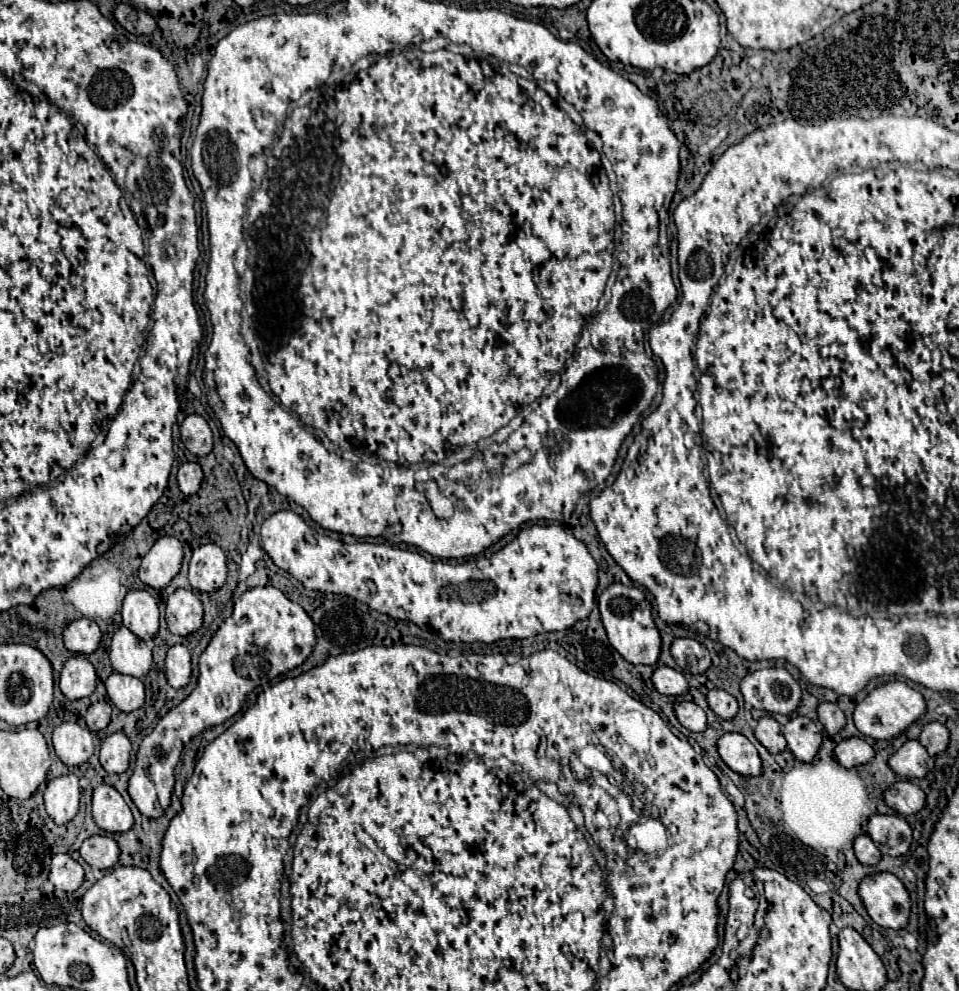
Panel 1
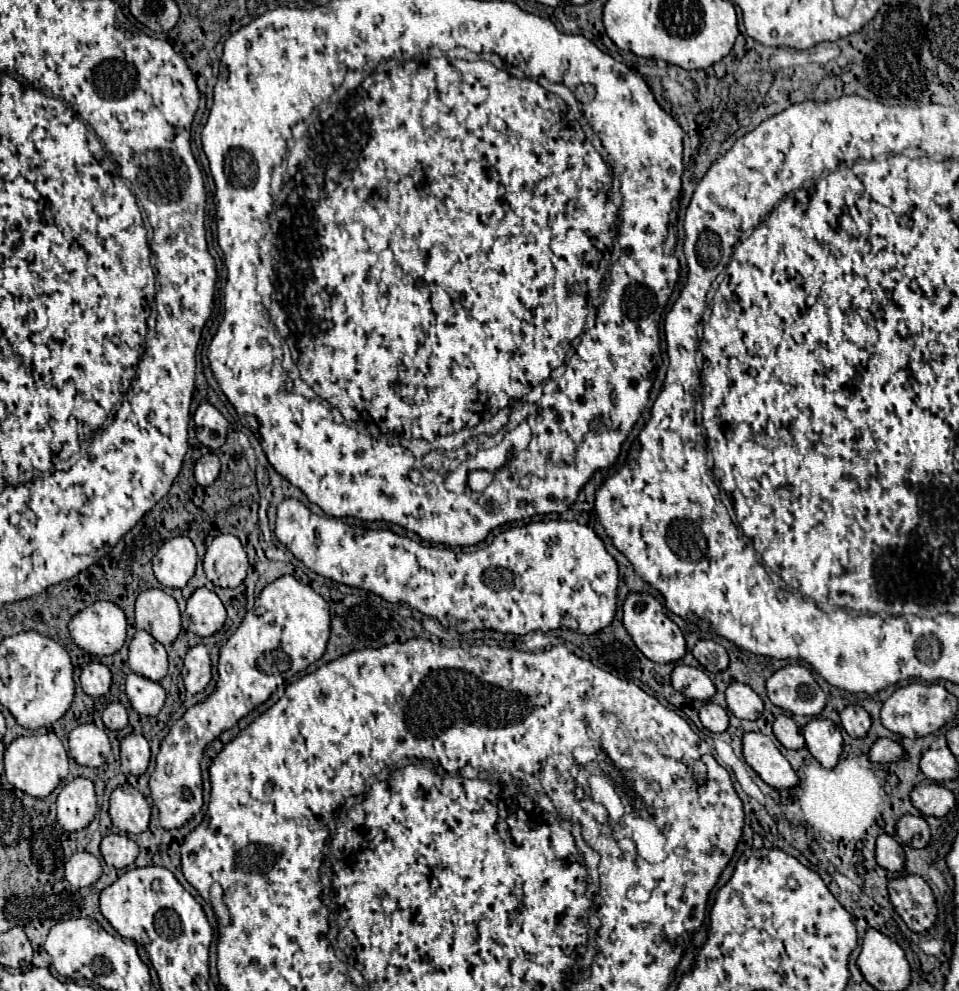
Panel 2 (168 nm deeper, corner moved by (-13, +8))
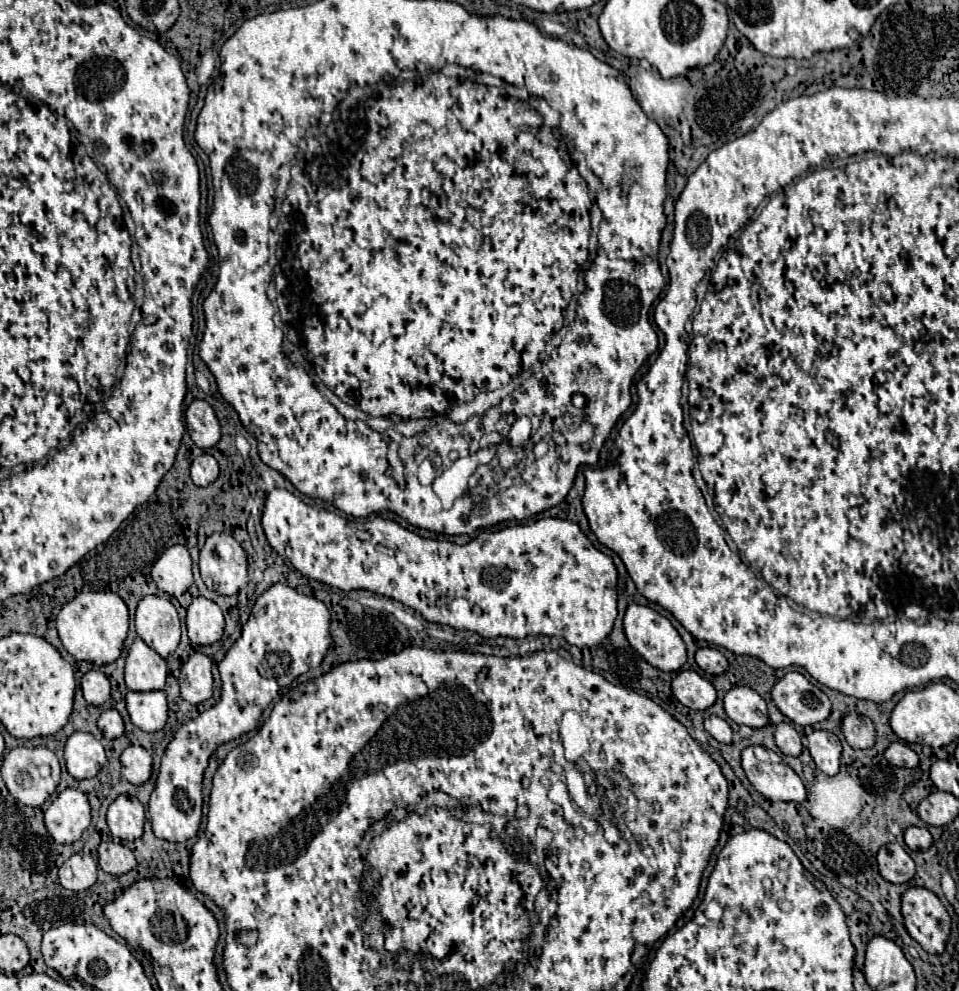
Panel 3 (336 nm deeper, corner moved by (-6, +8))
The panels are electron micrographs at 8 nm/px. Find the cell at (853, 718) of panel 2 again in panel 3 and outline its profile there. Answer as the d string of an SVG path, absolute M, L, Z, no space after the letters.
M857 713L843 719L843 735L853 749L869 749L875 745L875 727L871 719Z

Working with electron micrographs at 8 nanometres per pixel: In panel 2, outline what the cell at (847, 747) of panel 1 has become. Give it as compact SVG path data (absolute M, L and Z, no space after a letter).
M882 737L882 739L876 739L874 745L870 747L868 759L874 763L890 763L896 759L904 759L904 751L896 741Z

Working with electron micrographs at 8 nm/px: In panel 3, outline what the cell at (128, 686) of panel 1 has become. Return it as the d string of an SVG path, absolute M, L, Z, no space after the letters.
M149 691L149 693L127 693L127 711L135 727L155 733L161 731L169 719L169 707L163 691Z

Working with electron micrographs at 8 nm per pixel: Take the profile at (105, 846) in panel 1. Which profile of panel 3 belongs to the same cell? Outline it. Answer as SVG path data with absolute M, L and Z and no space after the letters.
M113 841L99 845L99 867L105 873L123 875L123 873L131 871L135 865L137 863L133 859L133 851L129 851L125 845L113 843Z

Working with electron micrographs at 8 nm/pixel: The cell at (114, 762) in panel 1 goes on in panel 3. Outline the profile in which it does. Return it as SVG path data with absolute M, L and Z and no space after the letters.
M129 745L121 755L121 775L131 785L143 785L153 773L153 759L141 745Z

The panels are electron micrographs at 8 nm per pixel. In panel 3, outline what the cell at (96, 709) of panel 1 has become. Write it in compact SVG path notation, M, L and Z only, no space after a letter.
M115 709L103 711L97 725L99 725L99 729L101 729L101 733L103 733L105 739L117 739L117 737L121 737L123 731L125 731L123 719L121 719L121 715L119 715Z

